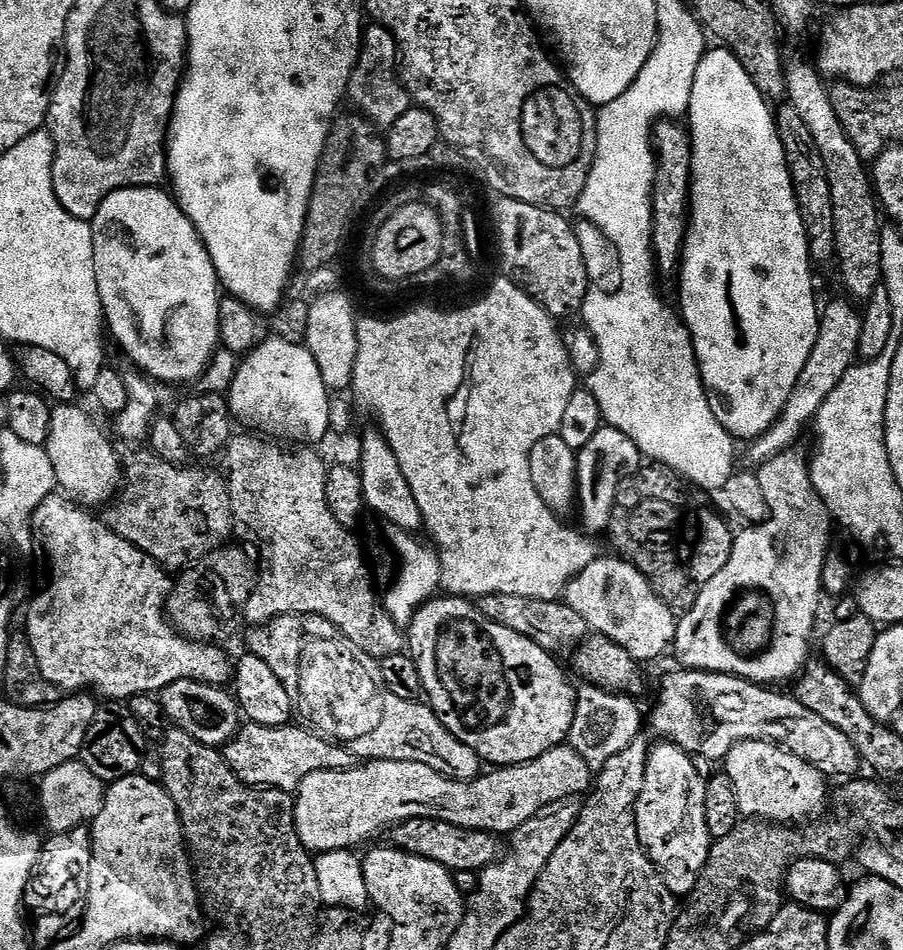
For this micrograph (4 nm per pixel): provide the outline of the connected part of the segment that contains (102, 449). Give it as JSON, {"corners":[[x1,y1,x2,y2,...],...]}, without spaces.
{"corners":[[55,405,50,412,50,428,44,447,54,468,57,487,72,503,83,508,103,507,118,493,122,484,122,462,109,440,77,405]]}

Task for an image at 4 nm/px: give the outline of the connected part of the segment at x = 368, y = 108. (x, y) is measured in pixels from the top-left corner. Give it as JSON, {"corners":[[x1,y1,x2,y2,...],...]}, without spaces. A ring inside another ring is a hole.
{"corners":[[368,26,362,32,362,47,358,52,356,67,348,80,347,99,356,103,355,111,371,120,377,129,387,130,406,114,410,107,410,97,398,79,394,61,397,59,396,43,387,29]]}

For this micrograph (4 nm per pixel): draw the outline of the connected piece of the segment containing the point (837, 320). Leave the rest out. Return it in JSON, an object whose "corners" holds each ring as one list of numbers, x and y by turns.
{"corners":[[847,299,836,300,833,304,823,305,820,313,820,329,814,342,814,350,810,350,810,358,786,402,783,412,773,421,771,428,765,430,755,440,747,445,748,460,752,466,765,464,778,454,789,451,792,444,800,436,804,427,813,423,814,417,827,398,836,388,848,369,857,363,860,351,860,321,861,313,851,308,853,305]]}

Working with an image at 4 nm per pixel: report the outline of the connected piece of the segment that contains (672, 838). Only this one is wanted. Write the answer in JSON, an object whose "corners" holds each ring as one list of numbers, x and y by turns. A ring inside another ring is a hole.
{"corners":[[656,742,653,748,647,749,642,790,636,797,636,829,640,845,648,853,648,859,652,861,652,866,656,869,663,887,669,893,672,891,674,895,680,896,679,898,687,897,696,885,700,871,708,861,708,851,714,843,706,824,707,784,708,780,698,774,695,759,676,744]]}

